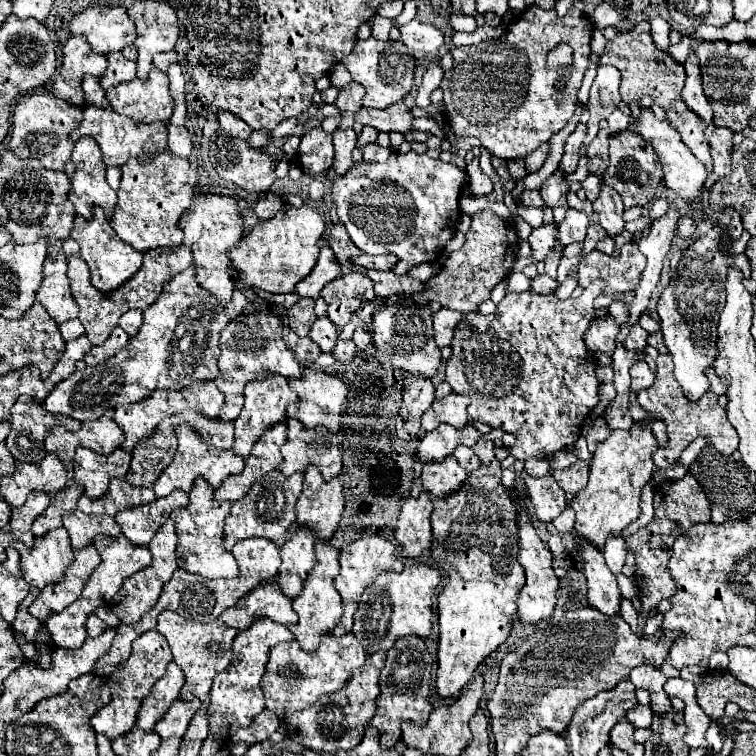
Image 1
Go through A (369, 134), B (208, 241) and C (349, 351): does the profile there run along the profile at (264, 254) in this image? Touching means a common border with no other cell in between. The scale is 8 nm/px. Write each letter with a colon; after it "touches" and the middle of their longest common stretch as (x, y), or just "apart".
A: apart
B: touches (230, 250)
C: apart

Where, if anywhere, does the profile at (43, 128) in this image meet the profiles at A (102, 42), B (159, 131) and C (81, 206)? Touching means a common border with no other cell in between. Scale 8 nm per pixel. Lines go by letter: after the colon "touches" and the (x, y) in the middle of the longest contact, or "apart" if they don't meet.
A: apart
B: touches (77, 127)
C: touches (72, 150)

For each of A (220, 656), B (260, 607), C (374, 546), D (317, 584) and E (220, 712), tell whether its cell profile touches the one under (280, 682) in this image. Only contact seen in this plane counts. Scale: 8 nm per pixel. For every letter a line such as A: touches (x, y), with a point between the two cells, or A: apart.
A: apart
B: apart
C: touches (340, 636)
D: touches (311, 651)
E: touches (265, 670)

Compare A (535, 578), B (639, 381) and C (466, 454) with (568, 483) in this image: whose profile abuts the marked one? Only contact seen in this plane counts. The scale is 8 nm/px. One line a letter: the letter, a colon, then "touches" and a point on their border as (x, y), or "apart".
A: apart
B: apart
C: apart

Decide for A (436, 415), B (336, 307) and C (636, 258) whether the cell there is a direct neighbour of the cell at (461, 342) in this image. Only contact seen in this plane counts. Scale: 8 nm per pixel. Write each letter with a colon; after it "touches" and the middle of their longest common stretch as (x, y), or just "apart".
A: touches (467, 405)
B: apart
C: touches (598, 279)

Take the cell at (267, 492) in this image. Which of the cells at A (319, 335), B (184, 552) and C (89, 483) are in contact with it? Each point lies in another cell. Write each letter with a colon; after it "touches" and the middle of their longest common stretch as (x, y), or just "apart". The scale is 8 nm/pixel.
A: apart
B: touches (222, 531)
C: apart

